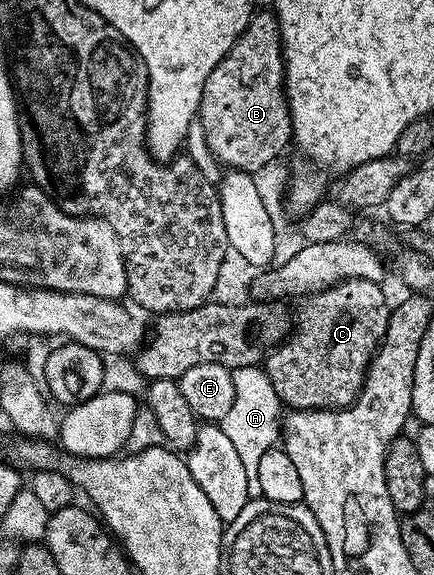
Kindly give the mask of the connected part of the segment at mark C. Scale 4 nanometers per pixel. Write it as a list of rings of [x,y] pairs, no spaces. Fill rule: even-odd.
[[[346,279],[329,287],[326,291],[316,291],[305,296],[296,307],[296,326],[285,340],[265,356],[264,368],[269,381],[276,389],[281,402],[287,408],[298,411],[329,411],[339,407],[349,407],[362,393],[362,383],[366,371],[378,346],[388,329],[392,303],[386,300],[382,292],[382,283],[373,283],[367,279]]]

